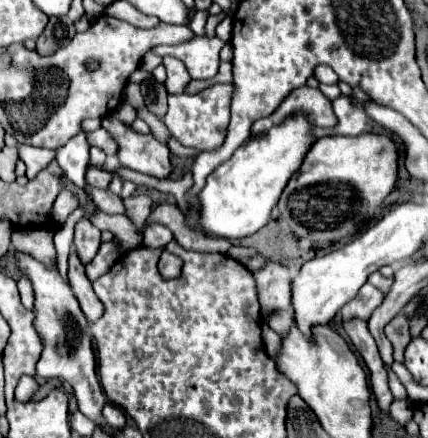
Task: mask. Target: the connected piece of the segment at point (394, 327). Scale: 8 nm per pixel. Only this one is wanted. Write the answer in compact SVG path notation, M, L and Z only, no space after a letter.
M399 313L391 323L387 323L385 335L387 335L387 339L389 339L391 345L393 345L393 357L395 357L395 361L403 363L403 361L405 361L405 359L403 359L405 347L407 347L407 343L411 341L409 319L407 319L407 315Z

